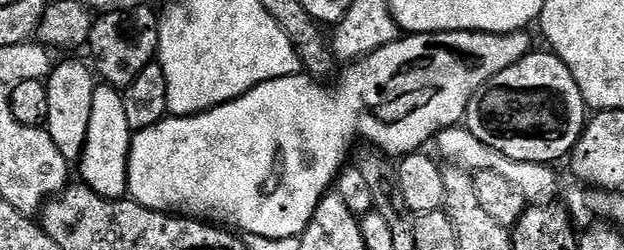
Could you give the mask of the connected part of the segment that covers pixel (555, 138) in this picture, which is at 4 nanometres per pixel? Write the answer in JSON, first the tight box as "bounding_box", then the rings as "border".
{"bounding_box":[465,50,588,165],"border":[[[549,50],[531,51],[529,56],[520,58],[508,70],[500,70],[468,102],[466,107],[465,128],[470,131],[484,146],[492,146],[504,158],[516,162],[532,162],[533,164],[553,165],[553,160],[569,157],[573,152],[576,142],[582,136],[582,129],[586,127],[588,119],[588,105],[580,86],[572,78],[568,66],[559,56]]]}

